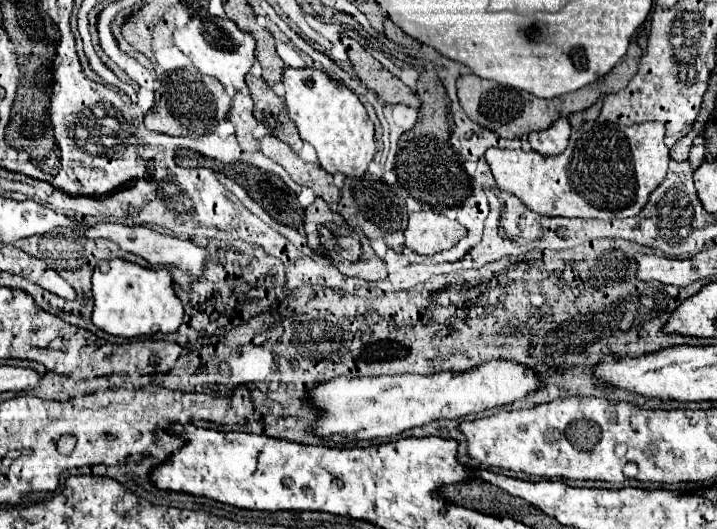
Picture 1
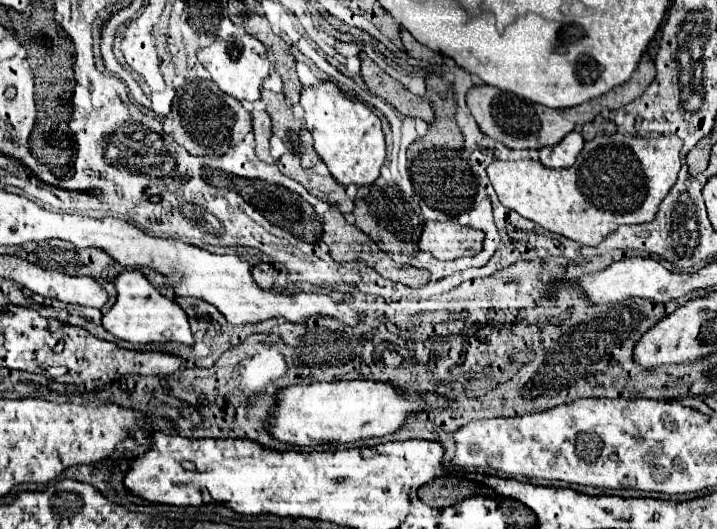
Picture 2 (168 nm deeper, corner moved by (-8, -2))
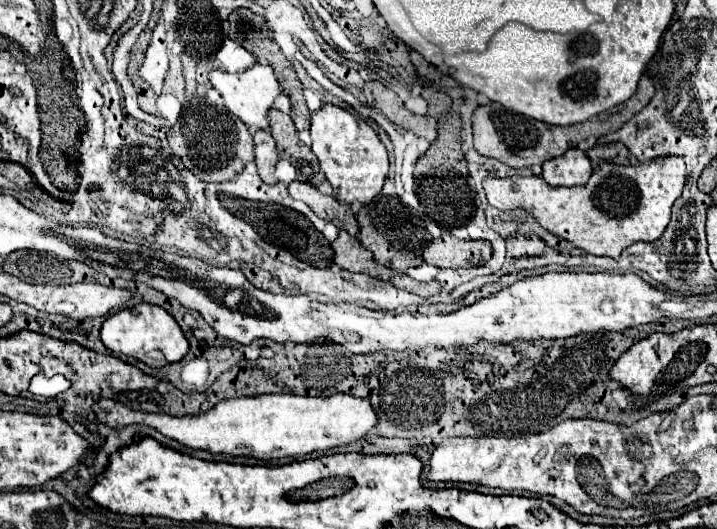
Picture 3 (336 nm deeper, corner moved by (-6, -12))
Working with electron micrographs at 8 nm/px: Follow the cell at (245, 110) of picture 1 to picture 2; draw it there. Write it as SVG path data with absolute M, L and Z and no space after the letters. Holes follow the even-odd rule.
M253 110L253 134L255 134L255 154L259 160L273 164L275 160L269 154L269 138L271 138L271 118L265 110Z

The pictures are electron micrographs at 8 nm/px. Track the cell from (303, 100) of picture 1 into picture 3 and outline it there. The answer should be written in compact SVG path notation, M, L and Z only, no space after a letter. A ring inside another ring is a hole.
M327 104L319 112L311 114L311 140L311 150L317 156L325 178L331 182L333 196L339 202L351 204L359 200L361 204L367 204L381 192L389 170L387 150L365 120L345 112L339 106Z

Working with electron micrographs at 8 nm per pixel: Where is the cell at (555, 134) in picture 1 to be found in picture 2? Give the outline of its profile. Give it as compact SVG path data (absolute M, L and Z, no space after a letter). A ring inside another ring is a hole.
M571 132L561 142L557 142L555 146L543 146L539 150L539 160L549 168L571 166L575 162L577 154L581 152L583 142L585 140L583 140L583 136L579 132Z

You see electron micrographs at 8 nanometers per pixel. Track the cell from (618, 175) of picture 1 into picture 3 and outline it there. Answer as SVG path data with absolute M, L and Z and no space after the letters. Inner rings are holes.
M665 156L663 160L651 160L651 164L635 164L635 166L619 166L601 162L593 166L593 176L585 186L579 188L551 188L541 178L529 176L529 178L487 178L483 180L487 202L499 210L513 210L513 208L525 208L531 212L537 222L547 228L549 232L573 242L575 246L583 248L589 254L595 256L609 256L619 258L621 252L635 244L635 242L655 242L665 232L669 220L671 220L671 206L681 196L685 186L685 164L677 156Z

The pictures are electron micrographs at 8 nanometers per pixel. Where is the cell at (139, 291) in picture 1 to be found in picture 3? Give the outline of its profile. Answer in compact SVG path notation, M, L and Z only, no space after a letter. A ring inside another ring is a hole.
M137 304L135 308L125 308L123 312L107 318L101 326L101 340L105 348L117 354L133 356L153 368L179 362L189 352L189 342L183 336L179 324L173 320L171 314L153 304Z

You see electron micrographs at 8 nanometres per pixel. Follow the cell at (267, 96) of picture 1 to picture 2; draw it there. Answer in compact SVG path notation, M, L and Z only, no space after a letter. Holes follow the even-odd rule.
M261 90L261 100L267 104L267 114L273 122L273 134L279 136L285 146L301 158L305 168L311 168L319 162L319 156L313 148L313 138L301 120L295 120L291 104L283 98L283 94L275 94L271 90Z

